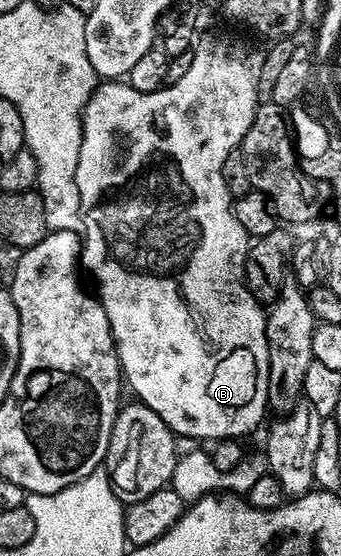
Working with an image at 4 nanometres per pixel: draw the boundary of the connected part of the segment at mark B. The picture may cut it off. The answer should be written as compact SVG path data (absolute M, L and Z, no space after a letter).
M212 34L209 38L201 37L195 43L192 50L192 63L190 69L187 70L186 76L182 76L182 80L165 84L159 90L152 92L140 92L130 86L124 80L104 80L97 85L96 91L88 97L88 102L84 105L84 127L82 128L82 152L78 152L78 172L76 179L78 180L78 201L80 201L80 210L84 213L84 230L82 229L82 266L92 273L92 278L96 281L94 287L95 293L100 299L102 308L106 312L106 320L110 320L110 328L112 329L112 338L116 342L116 355L120 357L120 369L122 371L123 381L133 390L135 397L141 402L145 402L150 408L154 408L154 412L158 412L158 416L162 416L162 420L172 433L184 438L212 438L211 440L240 440L243 434L248 434L255 428L256 422L260 422L266 415L266 391L268 388L268 341L266 340L266 310L254 295L248 290L248 284L244 281L244 263L248 260L248 252L250 249L250 235L244 231L242 224L238 224L238 216L234 209L234 199L231 192L226 188L226 180L224 179L224 165L226 164L226 156L230 156L230 152L234 152L241 145L243 138L247 134L247 130L251 126L251 122L255 118L258 103L258 80L262 72L262 64L264 63L265 51L259 50L256 46L251 46L248 42L239 42L236 38L219 38L218 35Z

